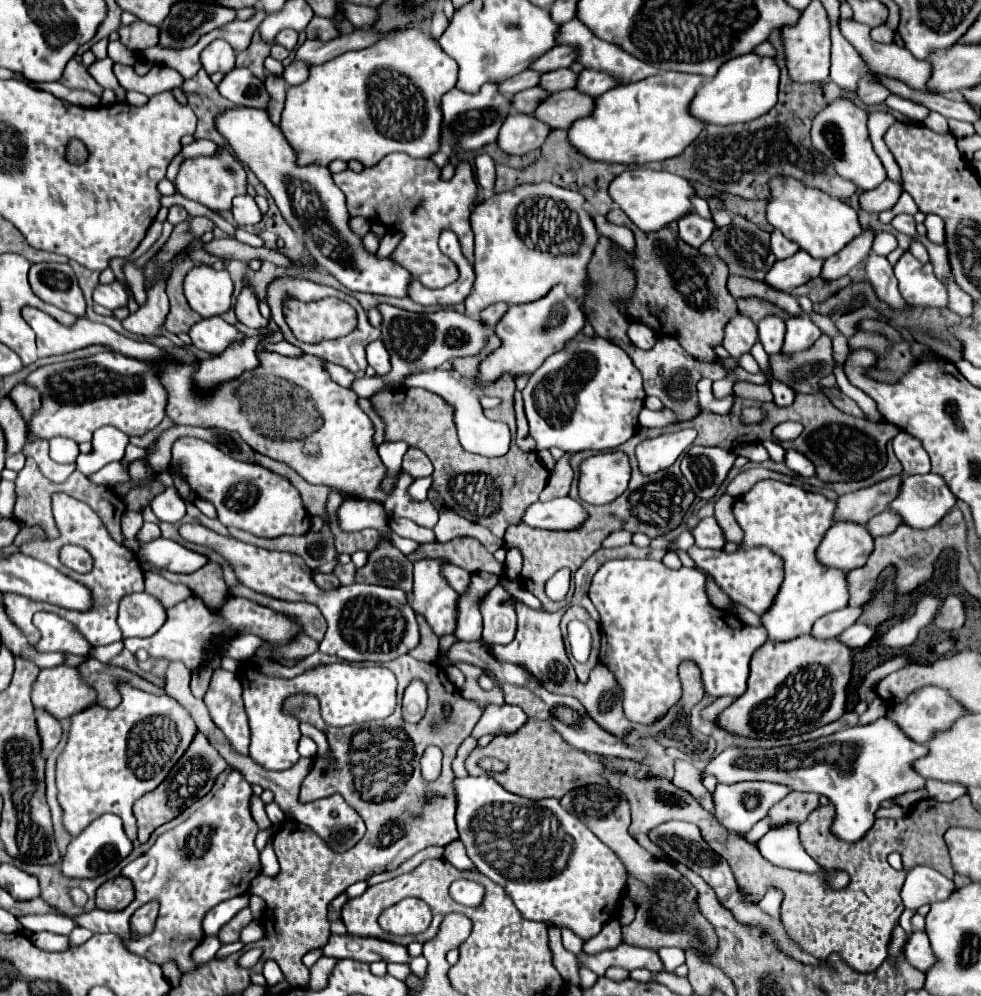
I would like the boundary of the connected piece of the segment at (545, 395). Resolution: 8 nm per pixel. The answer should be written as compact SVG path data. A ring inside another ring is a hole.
M576 335L566 347L566 351L558 351L550 355L542 367L538 367L528 379L524 395L524 409L530 423L530 435L536 441L536 449L552 449L558 447L562 451L608 451L616 449L616 445L626 443L638 431L638 415L644 407L644 389L642 375L634 367L632 359L618 345L604 341L602 337L584 337Z

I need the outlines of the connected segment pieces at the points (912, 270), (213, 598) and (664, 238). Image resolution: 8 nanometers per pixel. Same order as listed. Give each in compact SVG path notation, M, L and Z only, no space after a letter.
M908 251L894 265L902 297L914 307L948 307L948 285L936 277L932 261L920 263Z
M208 563L202 569L190 573L190 575L176 575L176 573L166 573L166 571L156 571L160 575L164 575L166 579L174 581L174 583L184 583L190 587L190 591L200 597L206 607L210 609L218 609L224 599L228 597L228 587L222 579L222 571L216 563Z
M618 207L608 213L608 219L630 227L636 235L636 259L630 259L630 265L638 273L638 287L624 311L630 313L632 321L652 327L656 335L672 335L680 339L682 347L694 357L712 359L712 345L722 343L724 327L738 313L736 299L726 287L728 267L724 267L724 261L708 259L700 255L700 251L688 247L678 237L676 225L668 225L656 233L644 233Z

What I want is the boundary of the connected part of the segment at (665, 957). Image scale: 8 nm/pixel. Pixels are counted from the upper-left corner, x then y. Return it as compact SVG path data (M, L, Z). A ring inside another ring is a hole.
M662 947L662 949L658 949L658 957L664 965L664 971L674 971L678 965L682 965L686 961L684 951L678 947Z

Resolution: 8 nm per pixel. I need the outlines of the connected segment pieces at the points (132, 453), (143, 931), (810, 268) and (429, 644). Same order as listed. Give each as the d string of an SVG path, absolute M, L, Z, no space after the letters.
M128 444L126 447L126 455L124 455L124 459L122 459L122 465L124 465L124 469L128 469L128 465L130 465L132 461L136 461L136 459L145 459L146 455L147 452L145 449Z
M150 901L134 913L132 929L134 929L136 935L148 935L153 931L158 917L158 907L160 907L158 901Z
M798 251L796 255L776 261L774 267L768 271L764 283L776 291L790 291L794 287L806 285L810 279L820 275L820 267L824 261L812 259L808 253Z
M416 615L416 619L421 635L420 645L409 654L419 661L434 662L439 651L439 637L434 635L434 631L430 629L430 625L424 621L422 615Z

